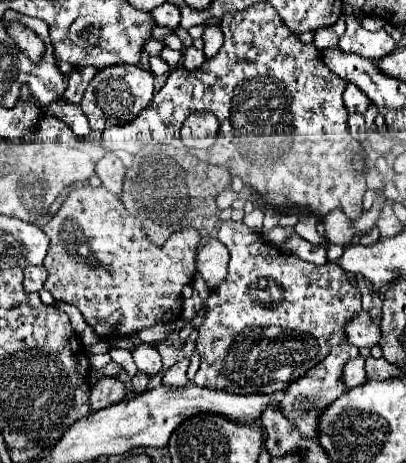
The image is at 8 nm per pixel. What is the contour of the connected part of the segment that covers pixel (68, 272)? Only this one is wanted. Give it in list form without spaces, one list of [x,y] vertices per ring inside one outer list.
[[[79,186],[69,192],[59,212],[51,218],[51,222],[43,226],[43,232],[51,240],[43,262],[49,272],[45,290],[49,290],[55,300],[77,306],[85,322],[101,340],[127,338],[131,334],[137,334],[139,330],[163,322],[175,322],[183,316],[181,290],[193,280],[197,248],[201,242],[195,228],[177,230],[163,246],[157,246],[147,238],[141,222],[123,206],[119,196],[109,194],[109,190],[105,190],[103,186]]]

